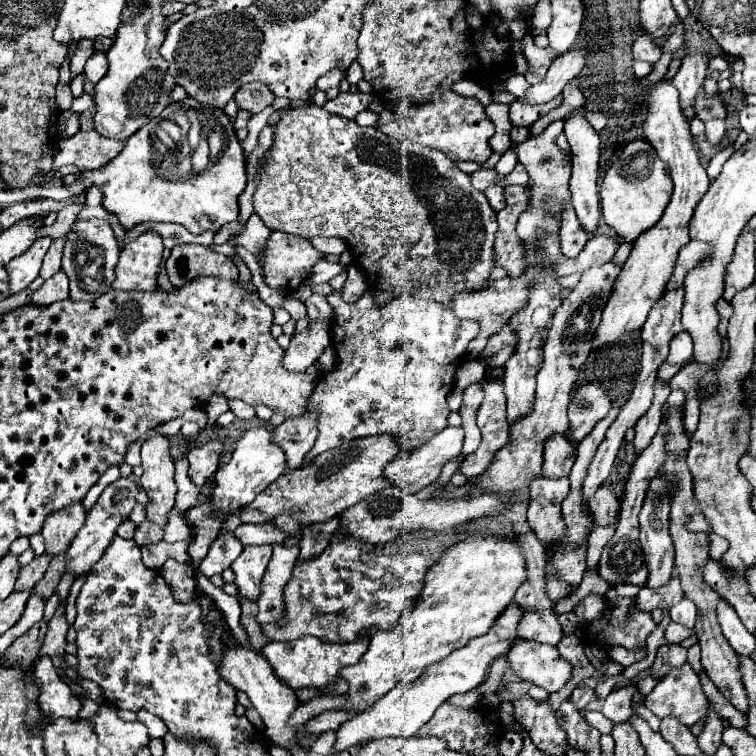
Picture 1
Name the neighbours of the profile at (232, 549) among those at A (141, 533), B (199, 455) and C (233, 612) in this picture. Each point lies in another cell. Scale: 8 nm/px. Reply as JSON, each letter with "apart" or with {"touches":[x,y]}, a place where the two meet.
{"A":"apart","B":"apart","C":{"touches":[203,575]}}

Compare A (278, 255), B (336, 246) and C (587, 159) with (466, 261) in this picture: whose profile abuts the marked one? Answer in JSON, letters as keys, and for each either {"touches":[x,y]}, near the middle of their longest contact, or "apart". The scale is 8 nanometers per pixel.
{"A":{"touches":[291,234]},"B":{"touches":[331,237]},"C":"apart"}

